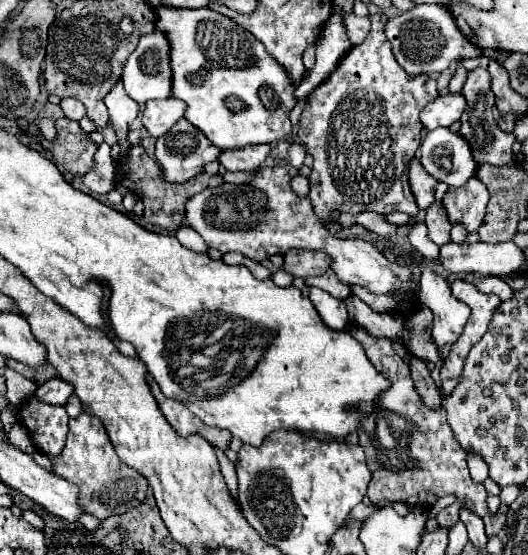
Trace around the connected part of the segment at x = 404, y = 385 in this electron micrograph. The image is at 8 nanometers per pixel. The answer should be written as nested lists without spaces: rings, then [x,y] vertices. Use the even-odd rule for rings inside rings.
[[[351,323],[349,333],[363,345],[369,361],[377,365],[377,369],[381,369],[393,383],[391,389],[381,395],[375,415],[365,417],[359,429],[359,445],[363,447],[373,473],[367,487],[367,497],[373,503],[387,499],[391,503],[415,507],[421,505],[421,499],[425,497],[439,499],[443,495],[455,495],[459,501],[463,501],[465,509],[485,517],[489,513],[487,491],[483,485],[473,483],[467,467],[467,453],[461,451],[461,445],[457,439],[453,439],[451,427],[445,419],[445,409],[431,409],[423,403],[415,391],[409,363],[397,355],[391,341],[371,337],[355,323]]]

